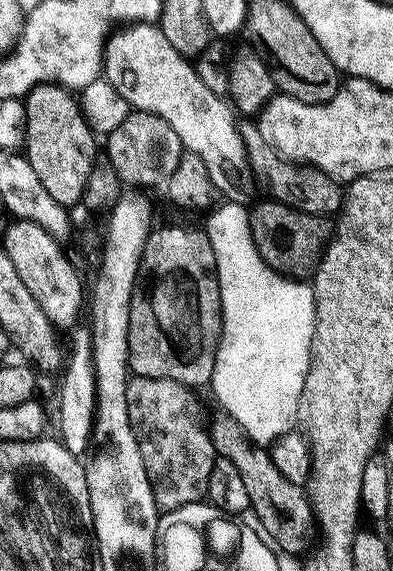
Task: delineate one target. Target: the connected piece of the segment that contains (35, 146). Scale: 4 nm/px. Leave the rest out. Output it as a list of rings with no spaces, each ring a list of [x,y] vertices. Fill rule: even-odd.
[[[45,83],[33,87],[23,98],[23,152],[38,179],[42,179],[42,187],[46,187],[51,198],[65,207],[81,204],[90,167],[98,156],[94,130],[85,118],[81,102],[72,97],[75,96],[64,86]]]

